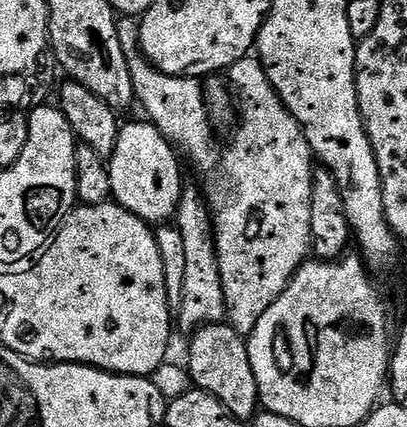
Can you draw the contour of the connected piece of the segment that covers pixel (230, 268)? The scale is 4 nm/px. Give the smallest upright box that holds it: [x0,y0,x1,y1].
[123,32,313,335]

